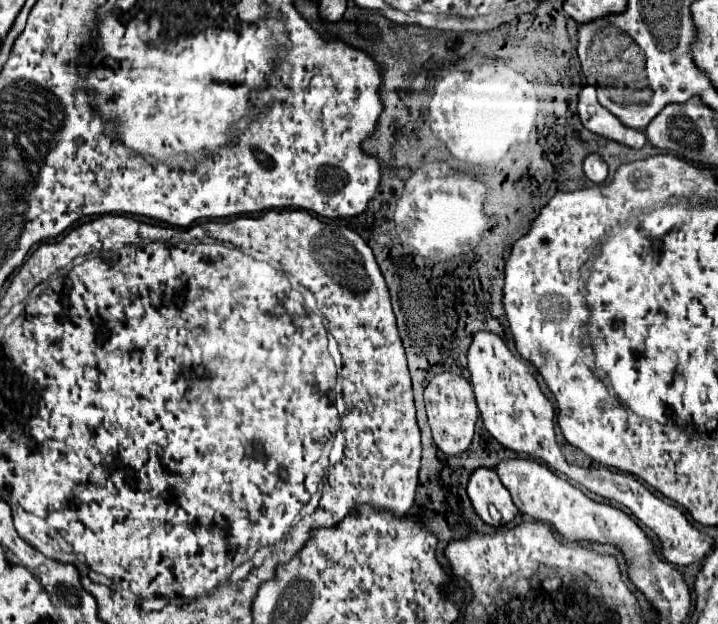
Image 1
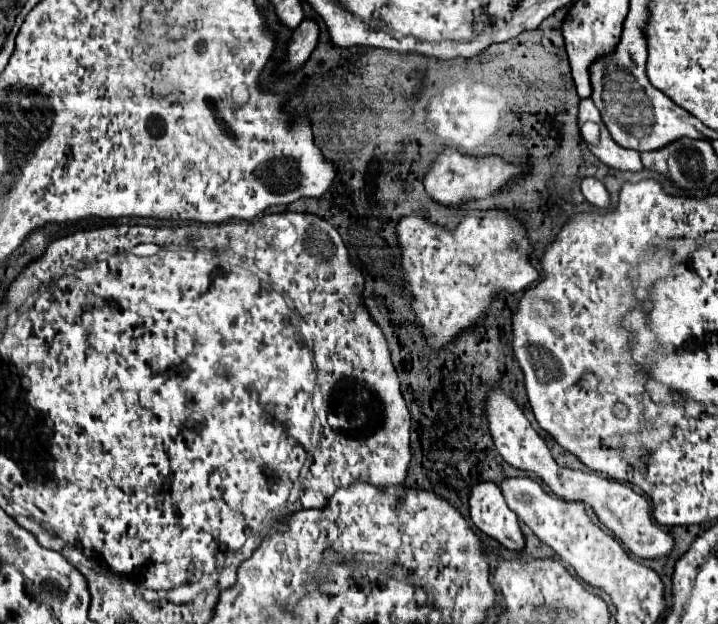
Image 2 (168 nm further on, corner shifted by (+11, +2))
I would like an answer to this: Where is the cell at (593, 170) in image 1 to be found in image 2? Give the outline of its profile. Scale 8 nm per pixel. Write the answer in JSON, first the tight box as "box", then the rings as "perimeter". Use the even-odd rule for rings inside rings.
{"box":[580,176,610,208],"perimeter":[[[586,176],[586,178],[582,180],[582,186],[580,186],[580,188],[582,188],[584,198],[586,198],[590,204],[594,204],[594,206],[598,206],[598,208],[608,208],[608,204],[610,204],[608,192],[606,192],[604,184],[602,184],[598,178]]]}

